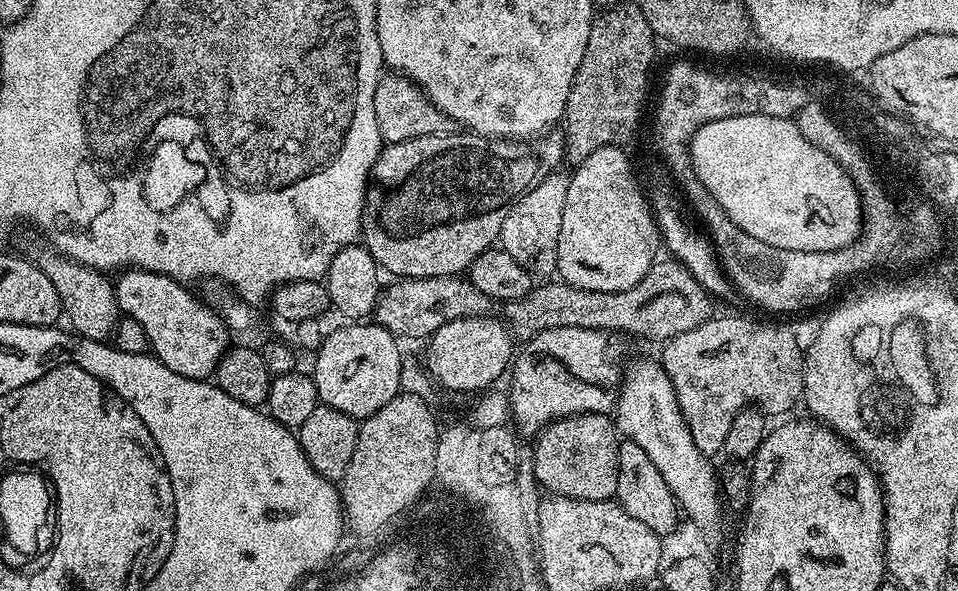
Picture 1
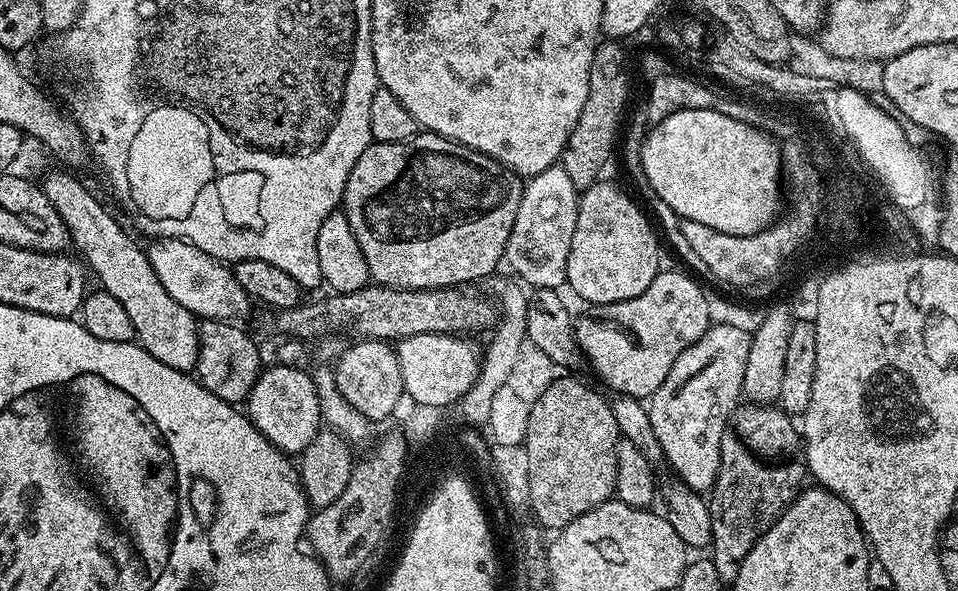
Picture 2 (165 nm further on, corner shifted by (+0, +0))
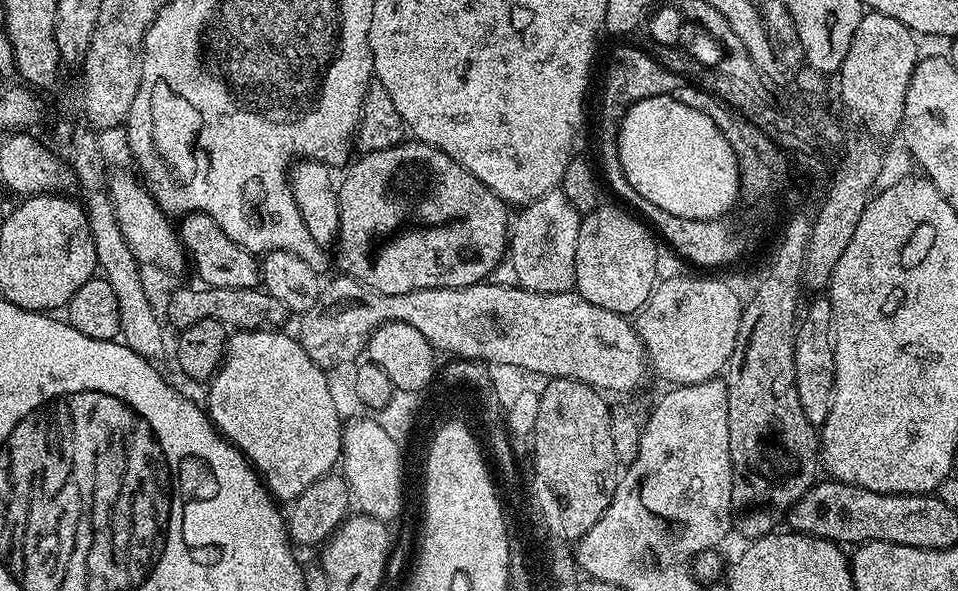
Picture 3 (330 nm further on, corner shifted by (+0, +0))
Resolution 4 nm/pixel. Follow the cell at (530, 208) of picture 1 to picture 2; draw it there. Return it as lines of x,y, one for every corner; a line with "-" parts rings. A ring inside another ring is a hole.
562,166
542,170
542,174
531,177
525,183
506,253
506,264
521,276
519,279
525,285
557,290
565,287
568,279
570,242
574,242
574,226
578,222
579,209
578,189
574,182
570,182
570,174
566,174

